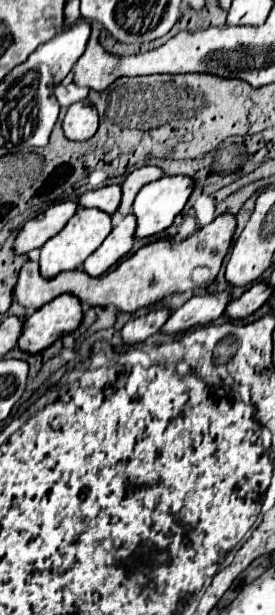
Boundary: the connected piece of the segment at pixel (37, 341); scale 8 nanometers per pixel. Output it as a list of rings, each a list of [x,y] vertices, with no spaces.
[[[62,294],[24,320],[18,348],[26,354],[38,354],[50,344],[54,344],[54,340],[76,330],[80,320],[80,302],[70,294]]]

